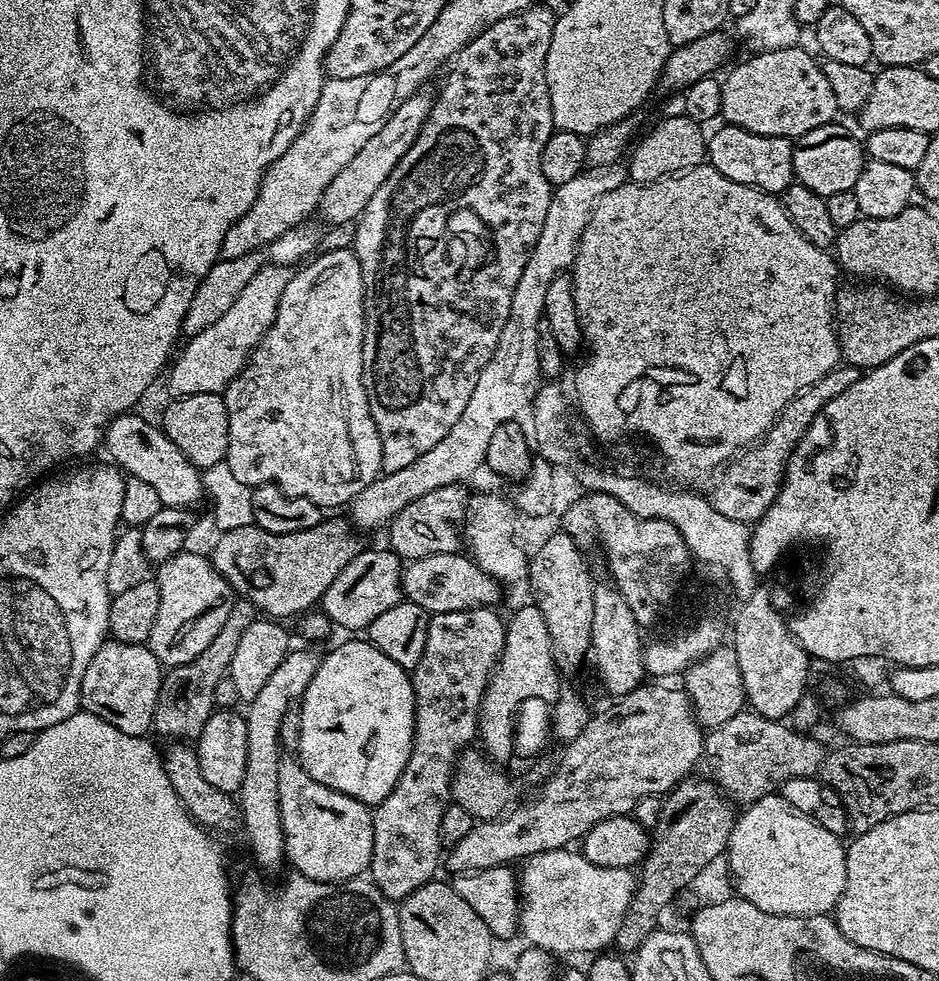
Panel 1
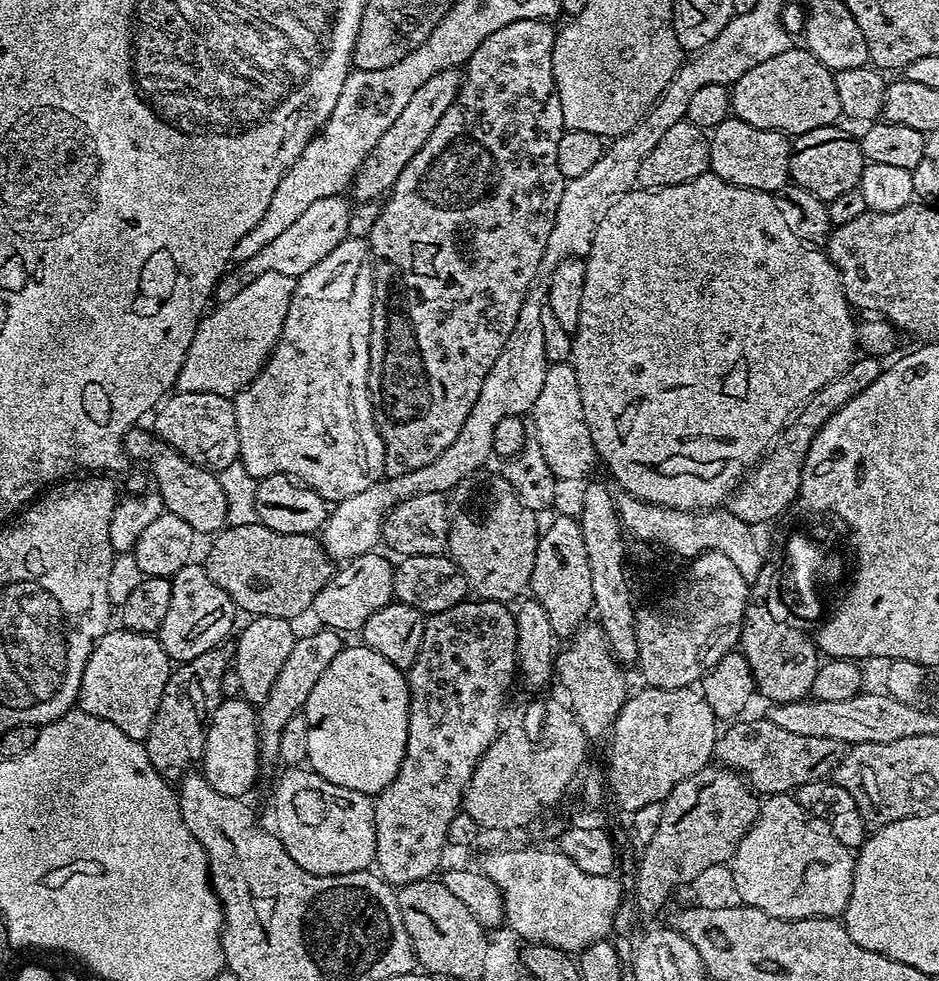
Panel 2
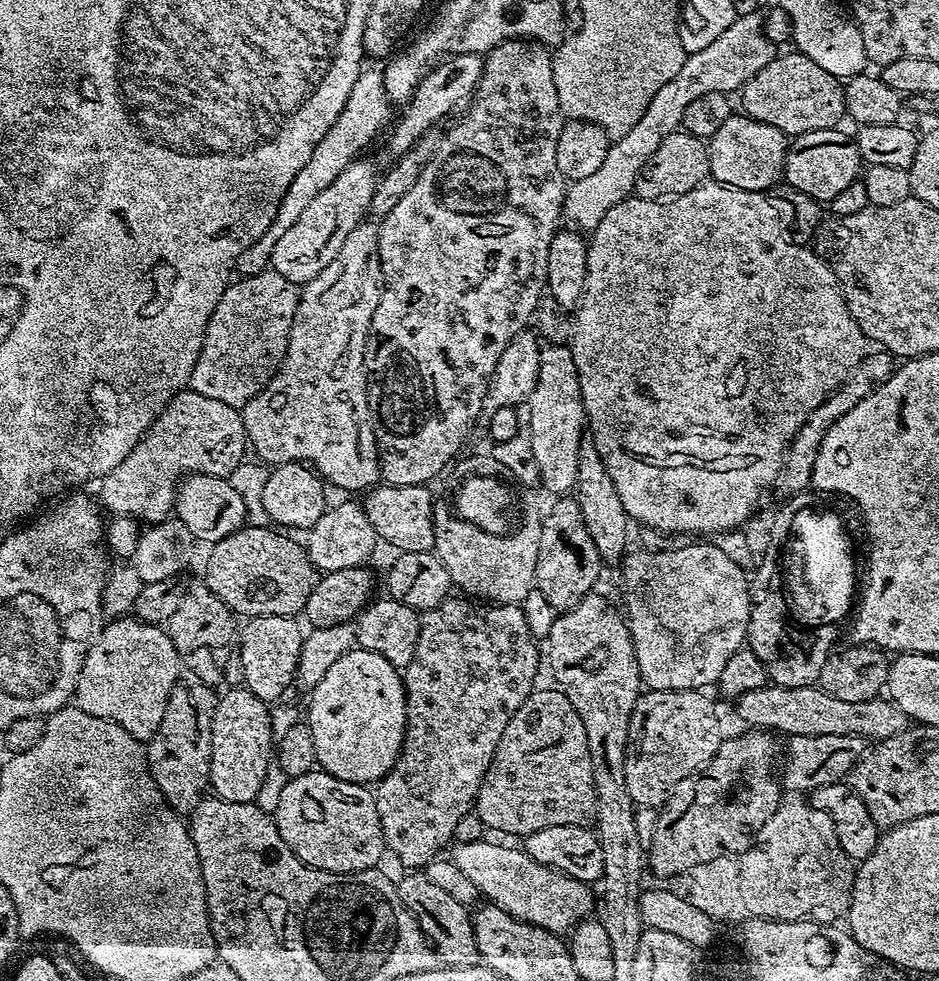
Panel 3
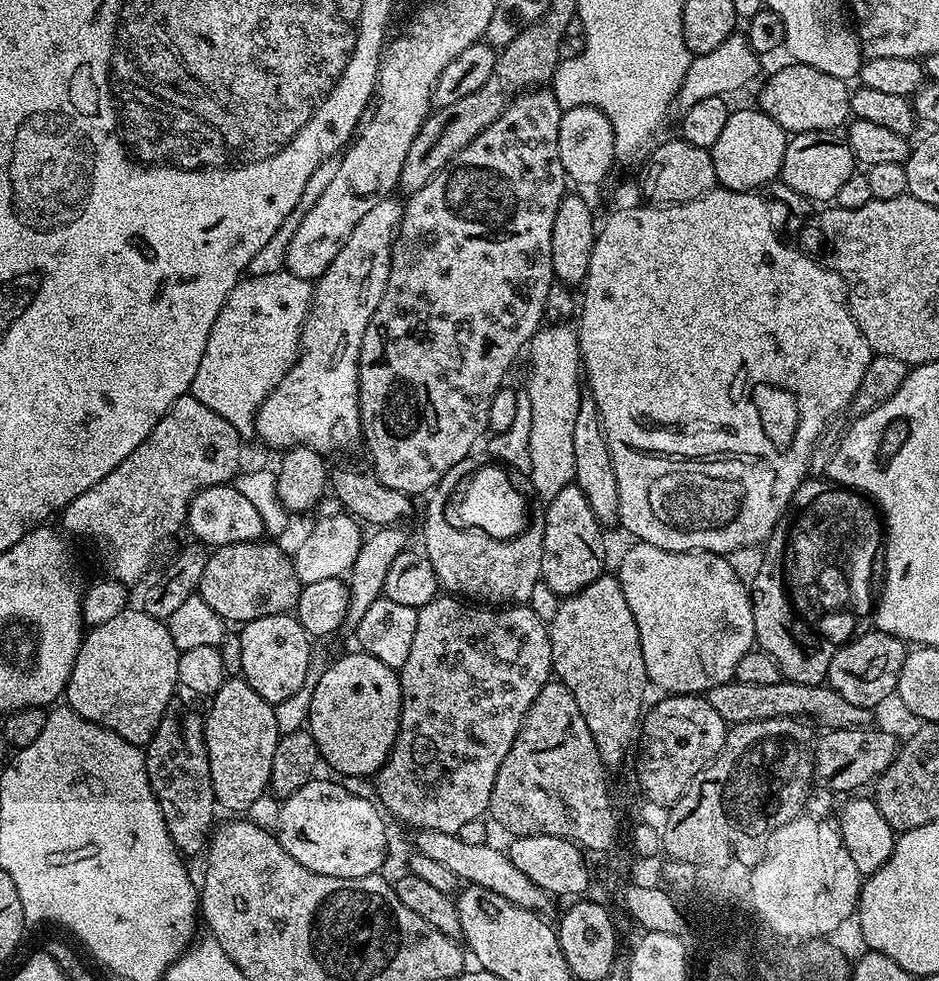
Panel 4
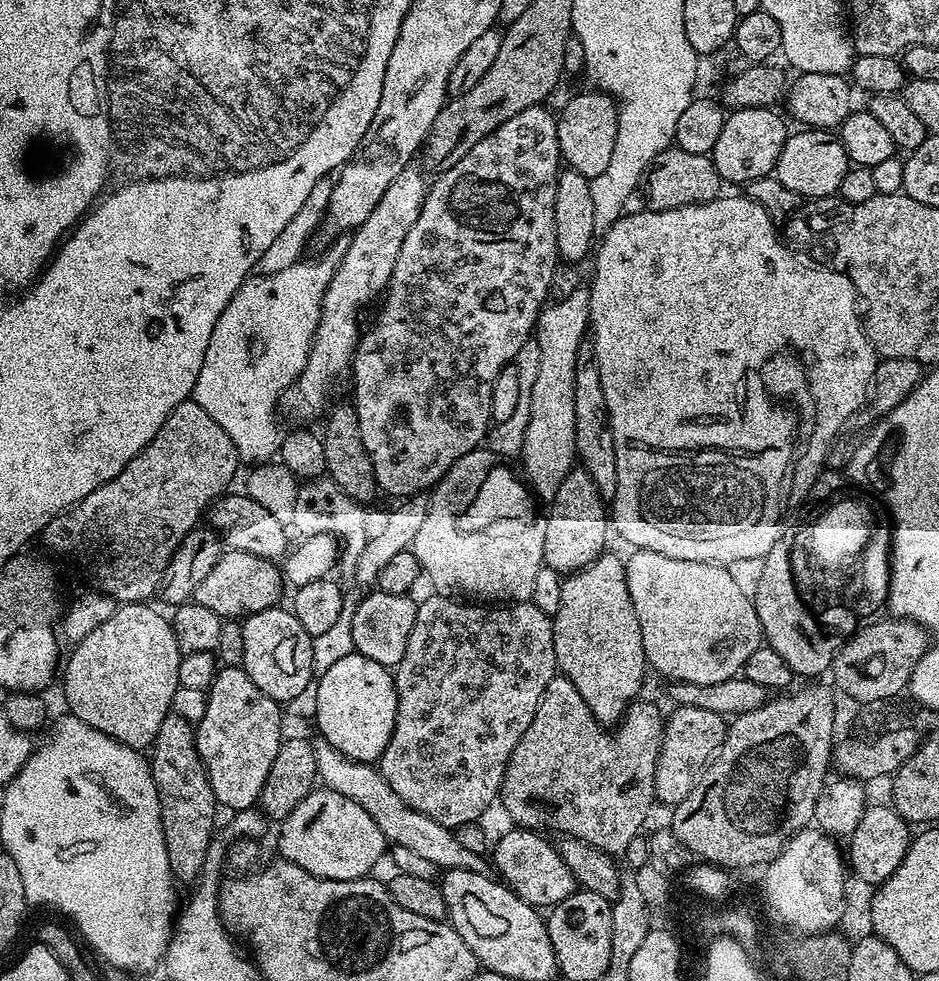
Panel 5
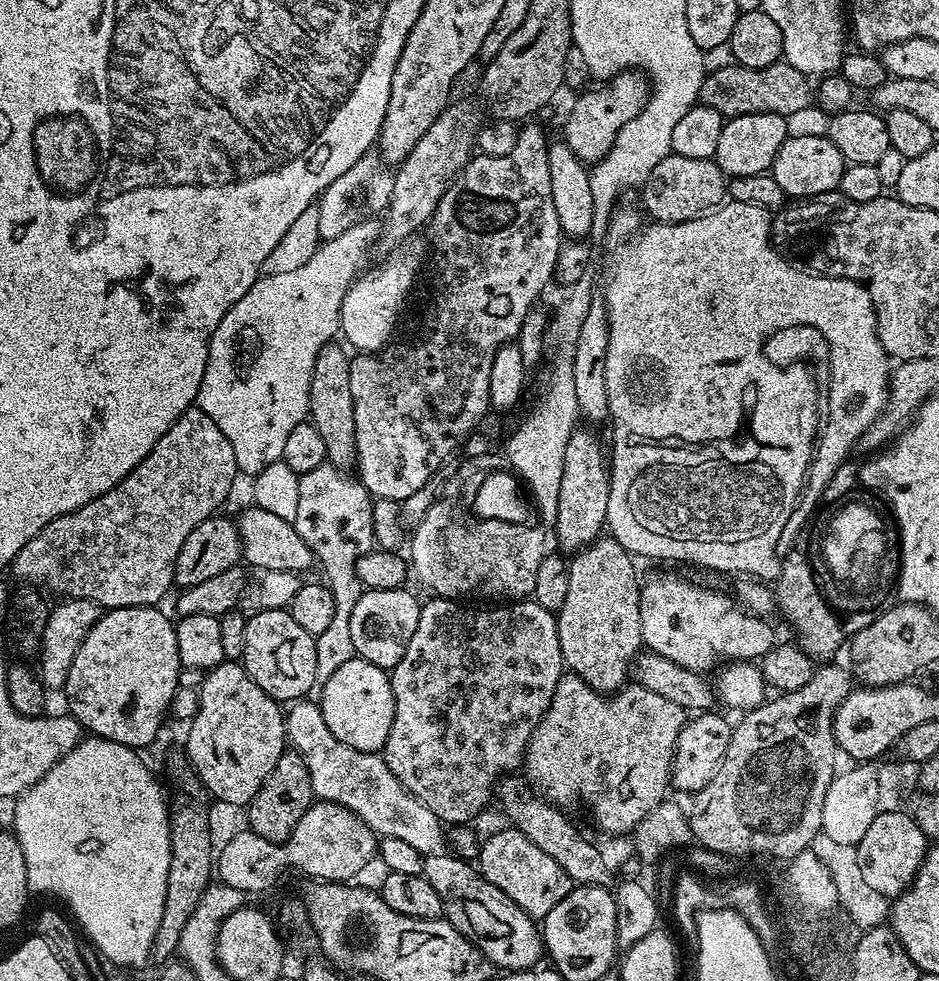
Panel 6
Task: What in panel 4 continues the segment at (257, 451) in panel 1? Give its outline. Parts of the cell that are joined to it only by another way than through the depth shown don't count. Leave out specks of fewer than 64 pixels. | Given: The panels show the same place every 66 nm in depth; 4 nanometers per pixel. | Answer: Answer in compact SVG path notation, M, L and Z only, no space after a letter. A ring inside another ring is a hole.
M385 198L368 211L354 226L350 238L338 250L334 262L315 281L312 289L312 304L308 308L308 317L304 319L304 329L300 331L300 352L290 370L274 386L274 390L262 402L256 412L254 425L255 435L261 436L272 448L287 450L306 446L315 452L342 452L346 448L359 445L362 440L360 426L360 351L366 326L382 302L382 294L388 285L388 275L392 265L392 245L400 226L400 217L404 215L404 204L401 201Z

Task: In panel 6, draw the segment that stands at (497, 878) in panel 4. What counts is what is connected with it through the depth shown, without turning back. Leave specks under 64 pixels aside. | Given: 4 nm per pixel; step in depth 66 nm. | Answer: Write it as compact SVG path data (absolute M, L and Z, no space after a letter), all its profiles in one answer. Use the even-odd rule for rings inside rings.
M307 698L295 701L287 709L284 731L287 743L305 760L316 800L346 806L346 810L358 814L377 837L398 838L414 846L423 857L438 856L445 851L446 828L434 810L422 806L422 802L418 802L418 798L390 774L390 766L386 766L383 755L354 750L346 746L346 742L338 742L338 738L330 734L326 718L322 718L319 703Z

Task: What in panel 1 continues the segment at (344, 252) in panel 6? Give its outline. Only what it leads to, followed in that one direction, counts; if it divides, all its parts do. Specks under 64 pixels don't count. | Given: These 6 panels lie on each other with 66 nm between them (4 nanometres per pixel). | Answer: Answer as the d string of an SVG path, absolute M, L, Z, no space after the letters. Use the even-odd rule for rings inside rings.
M265 264L250 282L246 282L246 290L238 294L238 302L218 318L206 330L187 341L188 345L179 353L180 358L175 359L168 378L168 388L176 396L189 396L190 394L223 393L232 379L238 375L244 365L252 357L252 351L260 344L260 340L270 330L274 318L278 314L278 304L282 302L282 292L294 274L291 267L282 264Z

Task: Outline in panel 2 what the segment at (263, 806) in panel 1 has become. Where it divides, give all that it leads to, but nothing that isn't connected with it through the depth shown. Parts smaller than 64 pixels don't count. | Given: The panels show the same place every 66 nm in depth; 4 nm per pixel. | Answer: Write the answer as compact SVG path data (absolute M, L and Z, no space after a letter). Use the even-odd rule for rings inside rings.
M320 628L318 630L320 631L297 637L294 649L286 658L281 673L271 686L270 694L259 705L257 720L259 722L260 758L263 765L268 766L268 764L279 761L280 736L288 720L303 709L304 704L309 700L310 691L317 685L326 667L330 666L344 647L343 635L336 629Z

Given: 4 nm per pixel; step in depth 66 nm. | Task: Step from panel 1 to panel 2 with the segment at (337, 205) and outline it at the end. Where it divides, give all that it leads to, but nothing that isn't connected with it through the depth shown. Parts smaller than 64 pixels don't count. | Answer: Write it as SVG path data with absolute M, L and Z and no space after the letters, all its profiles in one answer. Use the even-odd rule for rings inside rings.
M457 69L439 71L429 81L414 90L414 95L409 102L406 102L405 109L398 114L398 117L394 118L393 125L382 134L382 138L378 138L378 146L374 146L374 150L370 150L370 154L364 159L355 178L352 179L350 193L352 192L351 199L353 201L380 200L391 191L407 162L410 162L410 158L422 148L431 131L442 118L442 114L453 104L460 89L461 79L461 73Z

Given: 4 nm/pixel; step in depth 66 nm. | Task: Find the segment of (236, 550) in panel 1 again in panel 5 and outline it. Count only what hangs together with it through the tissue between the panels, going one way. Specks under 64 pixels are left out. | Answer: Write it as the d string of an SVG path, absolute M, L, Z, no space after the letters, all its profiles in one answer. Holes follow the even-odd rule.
M225 551L218 566L206 574L202 586L198 586L195 603L214 610L222 618L243 618L253 612L277 607L281 603L280 595L286 589L283 571L273 561L258 558L258 554Z

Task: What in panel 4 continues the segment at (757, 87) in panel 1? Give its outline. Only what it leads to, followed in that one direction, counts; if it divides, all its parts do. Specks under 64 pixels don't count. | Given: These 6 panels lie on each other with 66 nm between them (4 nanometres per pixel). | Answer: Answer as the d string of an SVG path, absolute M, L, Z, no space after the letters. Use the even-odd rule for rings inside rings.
M788 62L760 88L758 107L789 134L797 132L830 132L849 123L852 98L849 81L839 80L814 66Z

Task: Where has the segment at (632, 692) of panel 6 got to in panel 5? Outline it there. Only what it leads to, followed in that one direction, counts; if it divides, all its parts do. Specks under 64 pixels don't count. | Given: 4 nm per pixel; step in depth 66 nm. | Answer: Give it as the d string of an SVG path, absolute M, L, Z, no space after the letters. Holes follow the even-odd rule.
M559 674L555 676L550 686L546 686L546 694L540 703L540 711L536 713L534 722L530 722L530 730L522 734L522 742L514 746L514 754L510 754L510 762L506 766L498 800L501 805L504 803L509 818L513 820L511 823L529 830L553 828L560 836L573 836L603 852L623 854L626 846L630 846L630 842L626 830L618 830L618 828L626 828L626 822L622 826L622 822L608 818L608 804L610 804L608 800L610 796L618 794L620 782L624 778L618 778L618 784L608 788L608 780L616 780L612 776L608 778L608 768L610 768L608 744L644 742L644 744L652 744L648 748L662 746L665 713L663 711L660 713L658 705L651 704L650 701L644 699L637 699L628 707L627 712L624 713L624 719L620 721L614 734L604 733L607 732L605 725L600 724L594 718L590 706L586 706L586 702L582 700L582 694L574 690L574 682L570 682Z

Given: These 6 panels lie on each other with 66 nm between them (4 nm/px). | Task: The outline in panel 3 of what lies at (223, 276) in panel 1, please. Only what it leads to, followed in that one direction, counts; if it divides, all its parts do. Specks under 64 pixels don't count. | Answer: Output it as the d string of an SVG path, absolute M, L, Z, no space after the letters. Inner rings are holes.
M357 158L350 166L346 166L346 170L342 170L342 174L338 174L338 178L334 182L330 182L330 186L326 186L326 190L322 190L322 194L317 194L310 201L310 206L306 206L306 210L302 210L298 222L294 222L294 226L290 226L290 230L286 230L286 234L282 234L282 238L278 238L278 246L274 246L272 251L271 271L282 274L282 278L294 282L297 286L303 286L314 278L318 278L318 274L322 274L322 270L326 270L326 266L330 266L330 262L334 262L338 250L342 250L342 246L346 246L346 238L350 238L352 231L365 219L370 200L374 197L378 171L376 172L375 166L370 161L364 159Z

